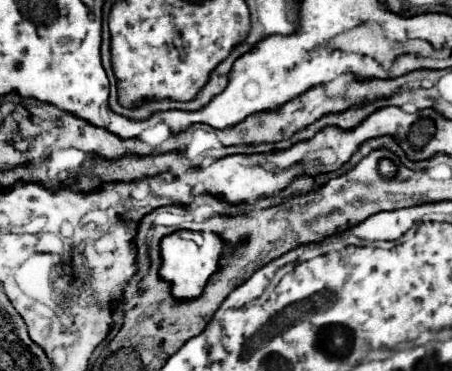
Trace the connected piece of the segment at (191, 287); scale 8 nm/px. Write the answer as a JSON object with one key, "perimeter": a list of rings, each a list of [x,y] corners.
{"perimeter":[[[172,233],[160,239],[162,265],[158,277],[170,283],[170,293],[178,301],[192,301],[202,295],[210,277],[220,269],[222,247],[218,245],[218,235],[202,233],[202,237],[174,237]]]}

